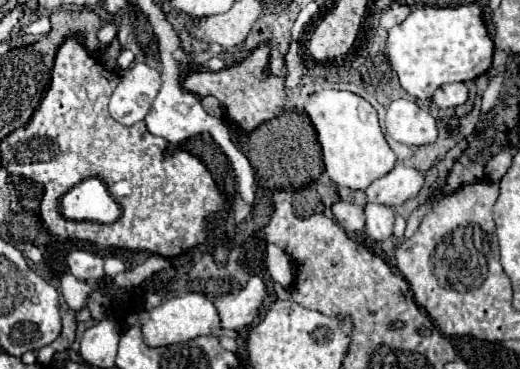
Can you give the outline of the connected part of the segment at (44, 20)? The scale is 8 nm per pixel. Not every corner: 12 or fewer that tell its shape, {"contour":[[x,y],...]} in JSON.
{"contour":[[47,16],[21,29],[24,34],[45,35],[51,30]]}

